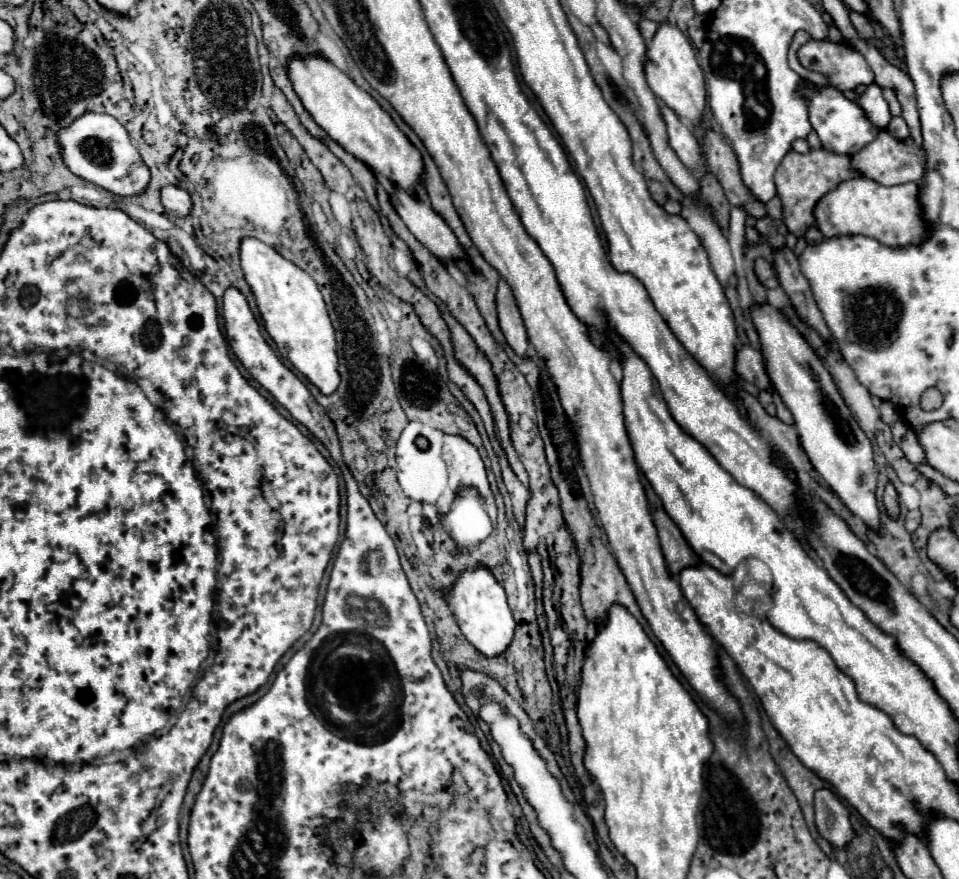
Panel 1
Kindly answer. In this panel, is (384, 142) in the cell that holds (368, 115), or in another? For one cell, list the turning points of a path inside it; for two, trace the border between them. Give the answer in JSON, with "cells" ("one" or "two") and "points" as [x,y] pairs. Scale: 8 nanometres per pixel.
{"cells":"one","points":[[369,130]]}

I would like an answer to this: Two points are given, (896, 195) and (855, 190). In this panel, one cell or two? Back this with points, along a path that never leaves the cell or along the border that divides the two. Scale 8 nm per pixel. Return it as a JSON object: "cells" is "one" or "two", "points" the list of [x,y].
{"cells":"one","points":[[889,205]]}

